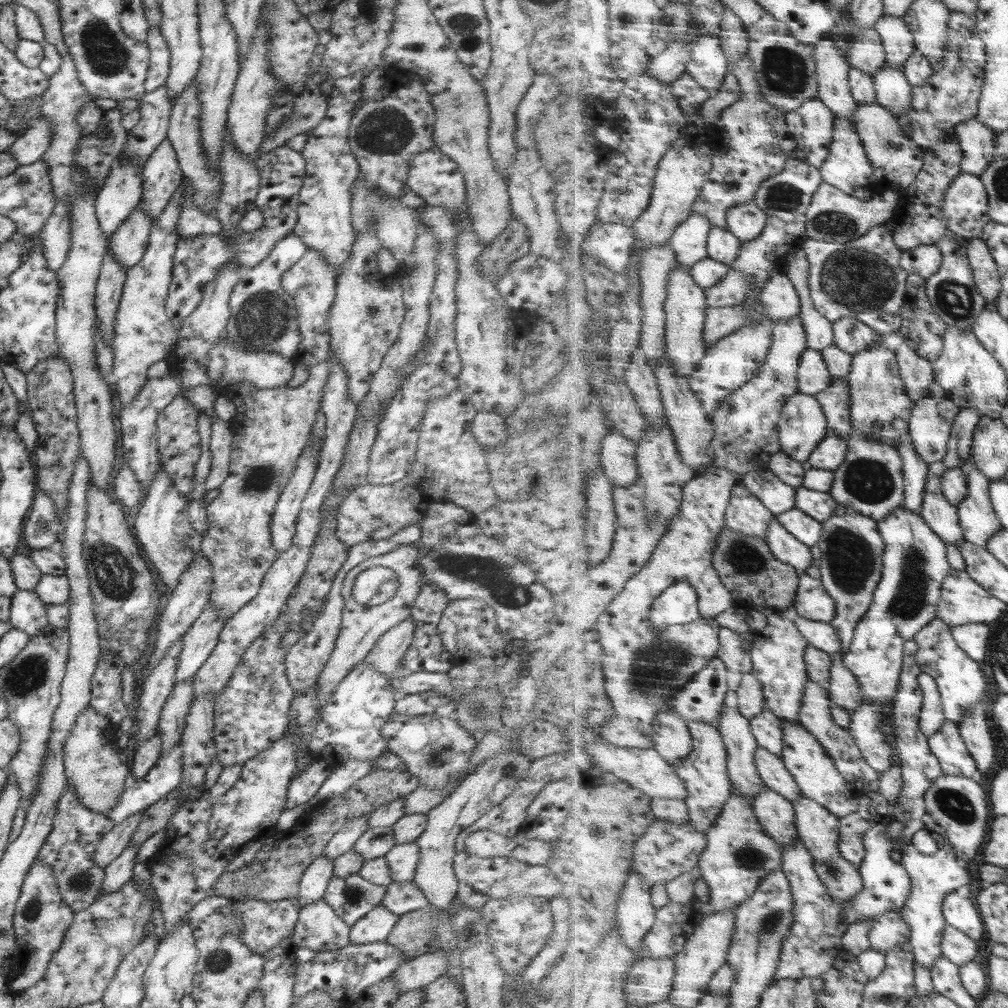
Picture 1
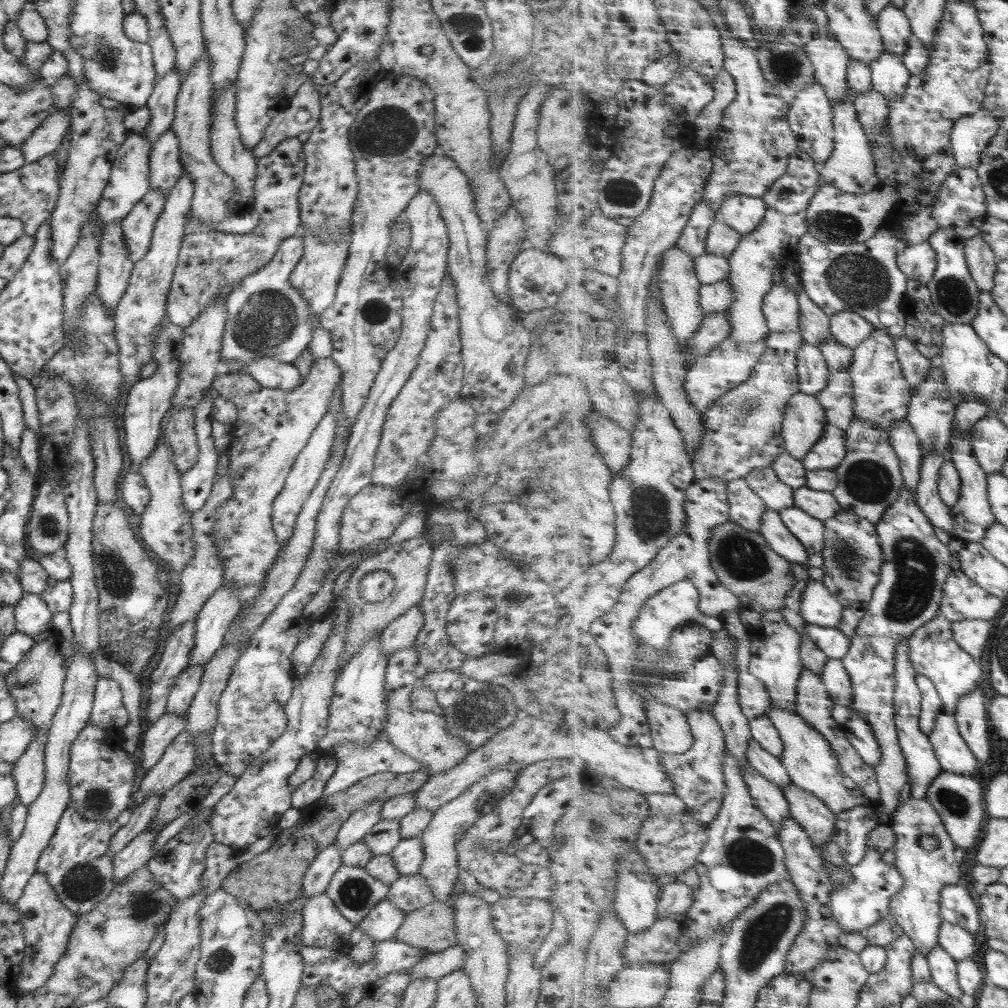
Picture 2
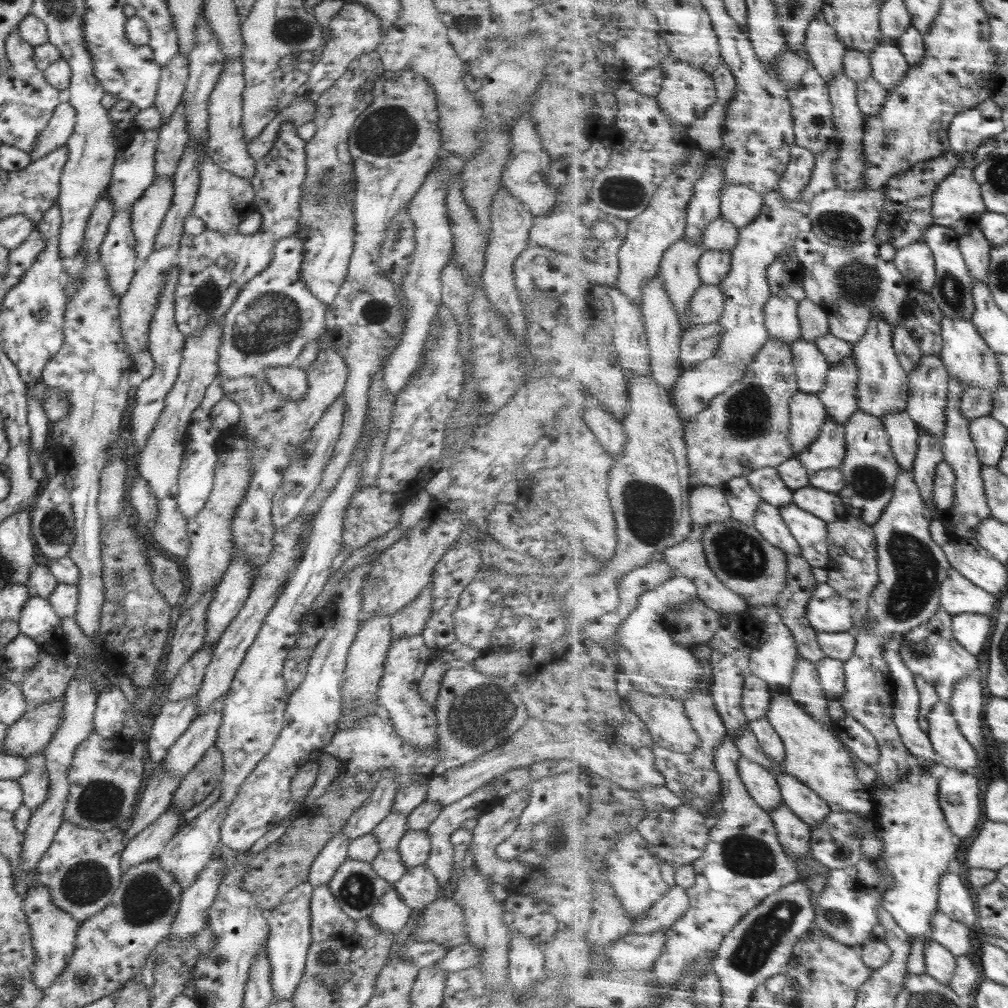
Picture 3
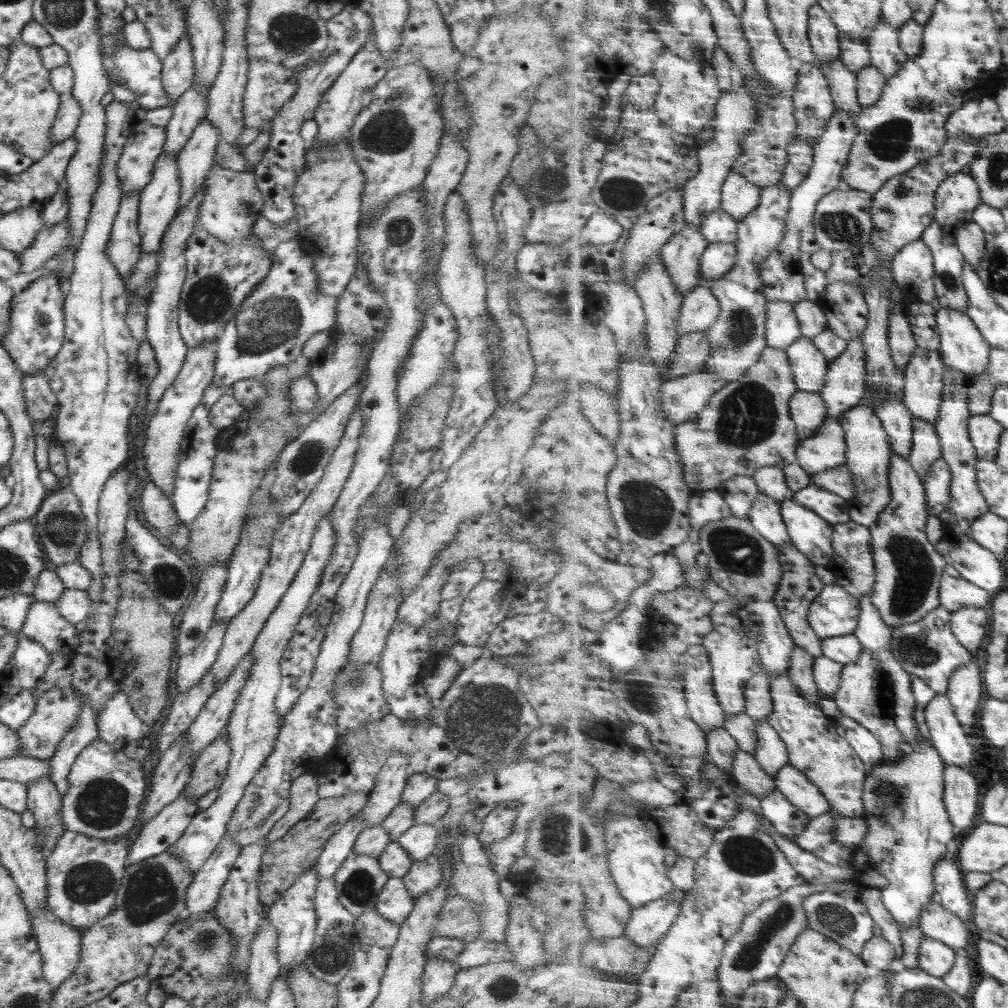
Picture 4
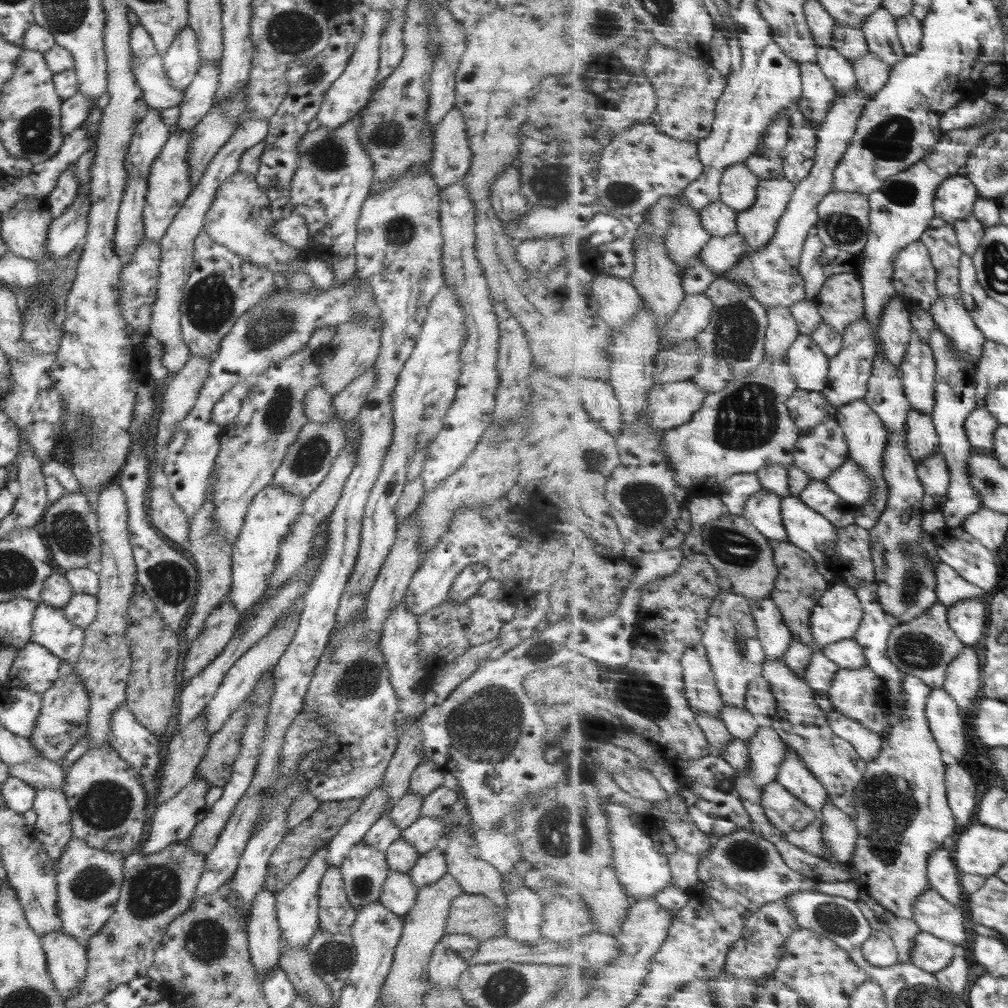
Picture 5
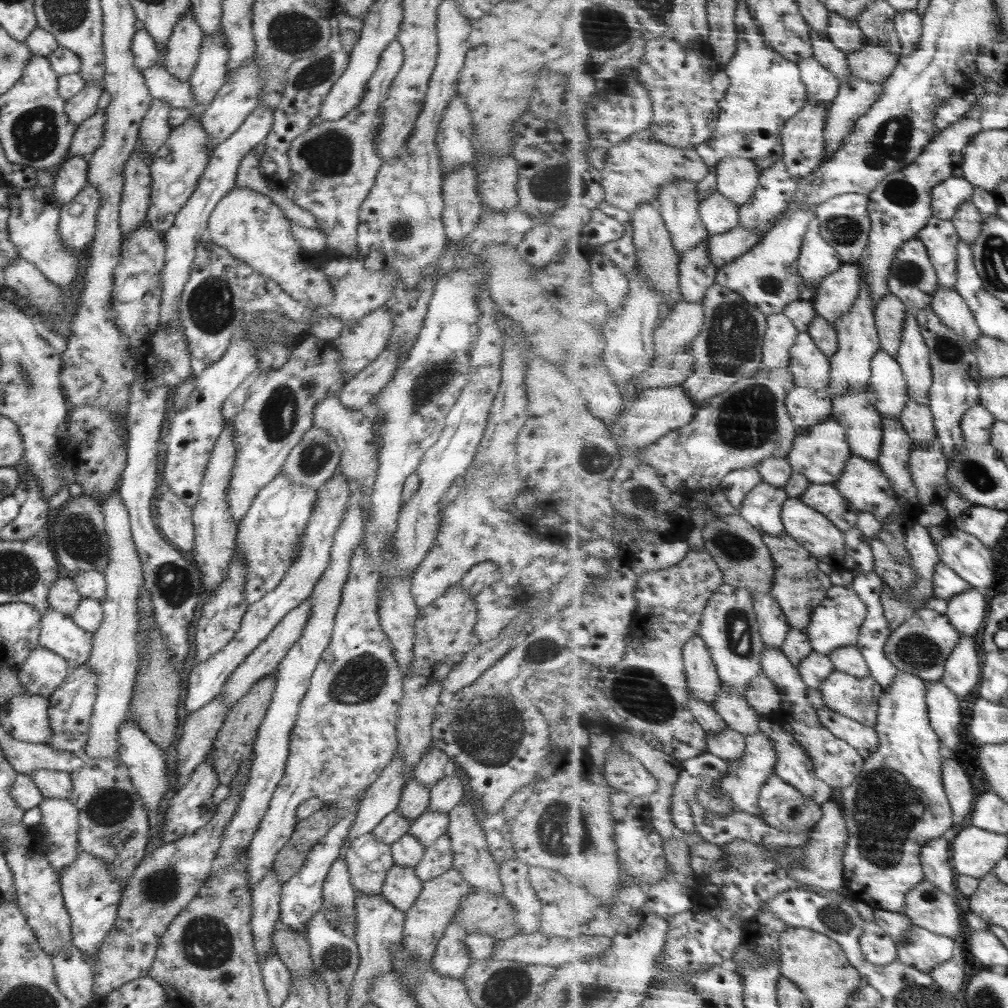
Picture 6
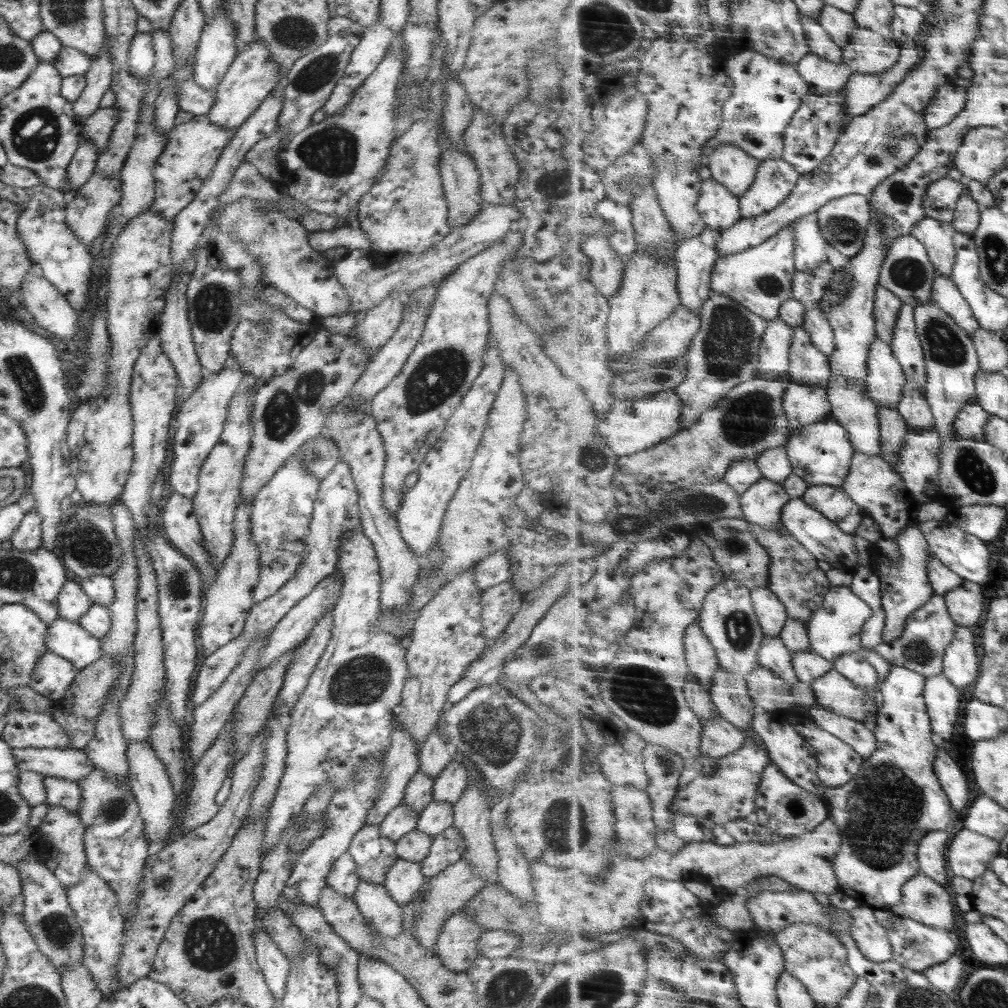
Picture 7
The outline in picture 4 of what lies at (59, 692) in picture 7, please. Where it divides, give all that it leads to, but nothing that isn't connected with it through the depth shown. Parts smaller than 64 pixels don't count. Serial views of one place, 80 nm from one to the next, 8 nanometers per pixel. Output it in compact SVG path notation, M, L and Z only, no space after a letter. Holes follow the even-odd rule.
M22 635L19 636L16 648L1 678L12 686L34 691L39 678L44 676L51 663L51 656L39 642Z

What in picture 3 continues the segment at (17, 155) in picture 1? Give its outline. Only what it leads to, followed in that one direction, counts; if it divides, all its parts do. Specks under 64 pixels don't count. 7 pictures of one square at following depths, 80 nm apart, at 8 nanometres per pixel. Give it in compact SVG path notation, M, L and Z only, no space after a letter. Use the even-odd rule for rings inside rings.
M69 102L56 106L47 127L37 136L31 152L31 160L46 156L49 152L67 144L76 126L76 109Z

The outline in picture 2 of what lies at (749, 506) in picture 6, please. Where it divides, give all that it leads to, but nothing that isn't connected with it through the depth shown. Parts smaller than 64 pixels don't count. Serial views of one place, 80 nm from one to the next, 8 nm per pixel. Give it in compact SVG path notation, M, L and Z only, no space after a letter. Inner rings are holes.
M770 509L764 514L761 533L768 540L770 546L792 562L810 564L811 552L808 547L790 531L784 523L780 510Z

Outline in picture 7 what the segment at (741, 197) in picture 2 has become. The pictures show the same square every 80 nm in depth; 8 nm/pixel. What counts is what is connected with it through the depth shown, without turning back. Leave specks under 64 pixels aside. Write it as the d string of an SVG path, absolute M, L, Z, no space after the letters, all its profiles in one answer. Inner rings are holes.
M723 144L717 148L708 162L713 178L740 197L751 190L752 185L755 184L761 164L763 161L735 144Z

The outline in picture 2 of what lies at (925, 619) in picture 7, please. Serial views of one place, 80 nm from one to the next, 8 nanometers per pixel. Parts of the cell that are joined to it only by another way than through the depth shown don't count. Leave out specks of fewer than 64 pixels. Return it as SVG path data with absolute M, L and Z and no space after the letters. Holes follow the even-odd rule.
M943 614L917 630L908 640L911 642L910 656L916 670L919 674L932 678L939 687L945 704L944 710L948 714L956 715L960 701L980 686L984 674L982 664L976 662L974 655L955 639L954 622Z

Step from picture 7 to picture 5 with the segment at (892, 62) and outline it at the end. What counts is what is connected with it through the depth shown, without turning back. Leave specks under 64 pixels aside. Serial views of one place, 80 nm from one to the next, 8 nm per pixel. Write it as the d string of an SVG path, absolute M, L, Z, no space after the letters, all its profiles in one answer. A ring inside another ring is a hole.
M870 54L854 63L859 80L859 88L863 88L872 99L888 84L893 67L880 57Z

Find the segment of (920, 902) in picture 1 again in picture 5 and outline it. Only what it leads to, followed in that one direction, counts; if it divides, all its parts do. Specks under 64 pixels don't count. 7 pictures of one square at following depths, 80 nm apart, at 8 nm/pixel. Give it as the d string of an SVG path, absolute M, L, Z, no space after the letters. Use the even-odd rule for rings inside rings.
M906 675L904 690L903 698L892 694L893 708L887 715L891 734L886 736L886 744L877 760L867 763L867 773L857 788L858 808L853 817L859 828L859 839L850 864L854 871L852 881L860 887L860 892L873 894L889 911L902 918L915 919L915 904L931 886L929 858L943 848L946 838L959 828L949 799L948 762L927 715L934 687L921 678Z

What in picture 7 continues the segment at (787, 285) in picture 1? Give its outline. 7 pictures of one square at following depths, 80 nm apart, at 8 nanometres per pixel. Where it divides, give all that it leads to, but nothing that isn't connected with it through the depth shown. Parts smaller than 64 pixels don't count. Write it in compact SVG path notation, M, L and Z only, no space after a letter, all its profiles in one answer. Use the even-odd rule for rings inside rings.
M778 317L770 322L763 342L760 377L775 379L789 372L794 337L793 326L790 326L784 319Z

